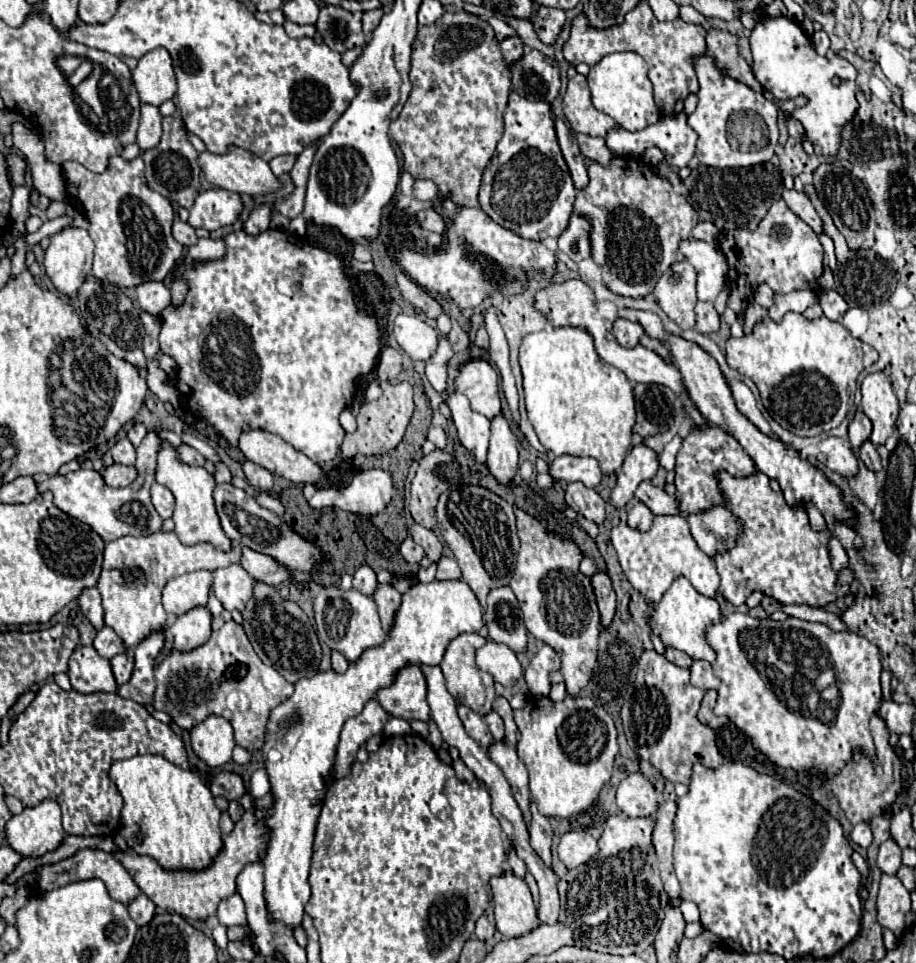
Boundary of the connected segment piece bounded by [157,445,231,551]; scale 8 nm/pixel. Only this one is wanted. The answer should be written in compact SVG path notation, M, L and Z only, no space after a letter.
M169 445L169 447L163 447L159 451L157 483L169 487L171 493L175 495L173 521L175 521L175 533L183 545L211 543L213 547L217 547L221 551L231 549L231 541L229 541L229 537L225 537L221 523L219 523L219 517L217 517L217 509L213 505L213 485L217 485L213 475L209 475L203 467L189 467L185 463L177 461L175 447Z

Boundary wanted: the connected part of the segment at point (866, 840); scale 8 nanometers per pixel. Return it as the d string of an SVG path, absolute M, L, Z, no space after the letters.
M867 823L855 825L855 829L851 831L851 839L853 839L857 845L861 845L863 849L867 849L867 847L871 845L871 841L873 841L873 835L871 835L869 825L867 825Z

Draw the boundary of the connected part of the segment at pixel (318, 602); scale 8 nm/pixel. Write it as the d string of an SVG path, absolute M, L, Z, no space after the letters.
M323 587L313 603L315 603L317 635L331 651L339 651L351 663L357 661L365 649L377 647L387 639L387 633L383 631L379 621L375 601L355 589L341 591L337 587Z

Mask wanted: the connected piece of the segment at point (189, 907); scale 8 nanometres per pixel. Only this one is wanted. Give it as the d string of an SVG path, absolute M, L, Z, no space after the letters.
M255 809L247 811L237 823L233 833L223 837L223 849L215 857L213 865L205 871L163 871L157 861L151 857L137 855L133 851L117 851L113 853L115 861L119 861L127 873L133 877L133 881L139 885L139 889L161 909L191 917L191 919L209 919L215 915L217 905L235 893L235 879L241 873L241 869L247 863L261 861L267 845L269 845L269 827L267 827L267 815L263 821L257 821Z

